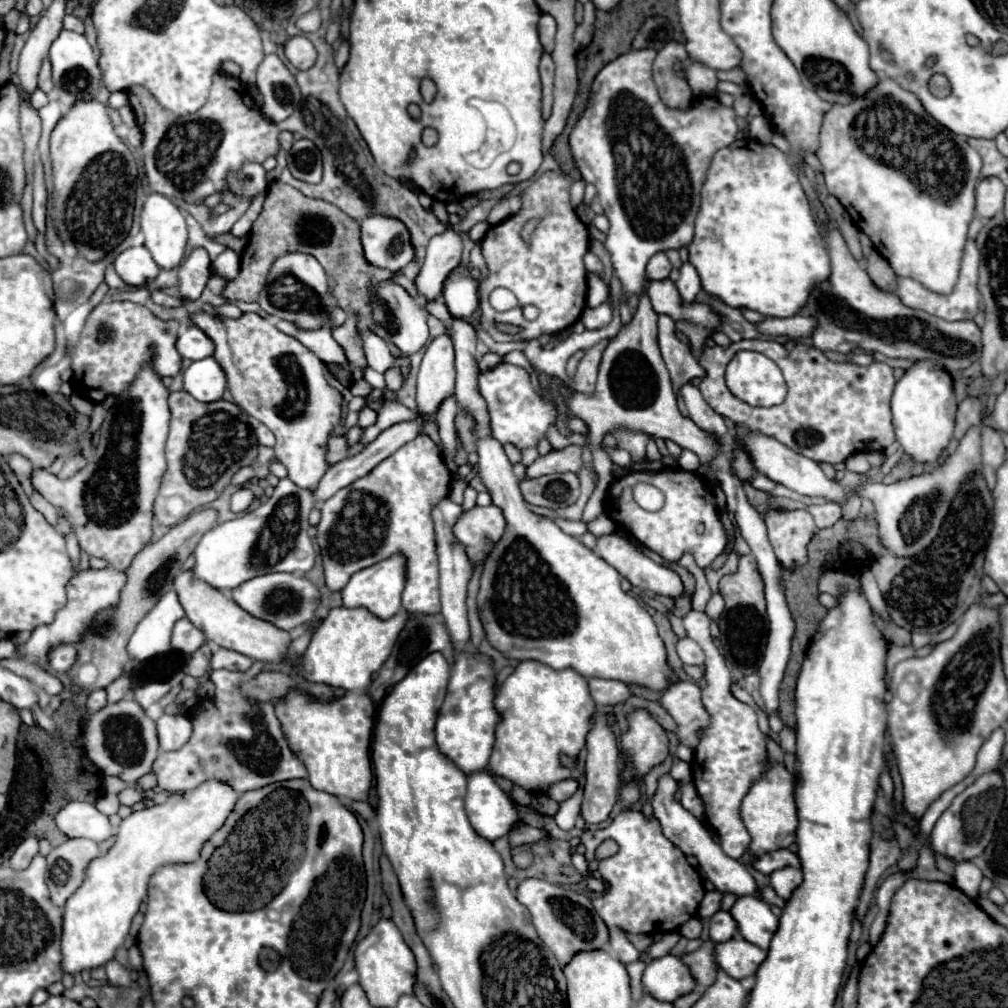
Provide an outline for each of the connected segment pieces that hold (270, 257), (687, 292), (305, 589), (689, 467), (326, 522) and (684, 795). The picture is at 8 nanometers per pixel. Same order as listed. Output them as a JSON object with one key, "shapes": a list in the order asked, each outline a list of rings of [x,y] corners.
{"shapes":[[[[274,181],[268,187],[268,197],[264,201],[262,213],[252,225],[250,231],[250,241],[248,247],[244,249],[240,257],[240,273],[234,281],[228,283],[224,289],[222,297],[230,301],[258,301],[258,293],[264,287],[268,269],[280,253],[286,251],[302,251],[302,253],[312,253],[320,265],[326,269],[328,277],[334,281],[334,299],[346,313],[356,313],[358,315],[358,329],[372,329],[380,337],[386,337],[386,331],[378,327],[372,321],[372,311],[370,311],[370,287],[394,277],[394,271],[374,267],[366,261],[362,243],[360,243],[360,227],[358,221],[350,219],[344,211],[336,209],[336,205],[322,201],[322,199],[312,199],[302,195],[298,189]]],[[[684,263],[680,267],[680,279],[676,281],[676,287],[678,287],[684,301],[694,301],[702,283],[700,283],[700,275],[692,263]]],[[[268,573],[264,577],[254,577],[252,581],[246,581],[244,585],[240,585],[240,589],[230,591],[230,597],[250,615],[264,619],[264,621],[270,621],[284,631],[290,631],[290,629],[306,625],[314,619],[320,591],[316,589],[316,585],[312,581],[308,581],[302,575]]],[[[684,449],[682,455],[680,455],[680,467],[686,469],[686,471],[696,471],[700,467],[700,461],[692,451]]],[[[420,435],[402,445],[368,475],[326,499],[320,507],[322,519],[316,527],[326,587],[330,591],[342,591],[356,571],[388,559],[394,553],[404,553],[408,581],[402,593],[402,607],[410,613],[440,613],[438,565],[430,511],[432,505],[448,493],[448,487],[450,471],[440,457],[438,445],[428,435]]],[[[690,781],[690,783],[678,783],[678,785],[680,785],[678,791],[680,791],[680,803],[682,803],[682,807],[686,811],[690,811],[696,819],[700,819],[700,815],[704,819],[704,805],[702,805],[698,793],[696,793],[694,783]]]]}

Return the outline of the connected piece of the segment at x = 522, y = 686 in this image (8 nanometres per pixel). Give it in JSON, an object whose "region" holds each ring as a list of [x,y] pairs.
{"region":[[[522,661],[502,683],[496,707],[502,713],[502,723],[496,729],[496,745],[488,763],[494,775],[530,793],[544,791],[572,775],[572,769],[560,763],[560,755],[578,757],[586,745],[586,735],[592,729],[592,715],[596,711],[596,703],[582,675],[574,669],[556,671],[538,661]]]}

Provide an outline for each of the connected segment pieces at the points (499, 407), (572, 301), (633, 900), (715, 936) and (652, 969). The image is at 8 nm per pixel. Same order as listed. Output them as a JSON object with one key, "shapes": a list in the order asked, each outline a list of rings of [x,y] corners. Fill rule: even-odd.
{"shapes":[[[[500,363],[490,371],[484,371],[478,381],[480,393],[488,403],[490,419],[492,419],[492,435],[500,443],[514,443],[518,449],[538,445],[540,437],[548,433],[548,427],[556,421],[556,409],[552,403],[544,401],[536,395],[532,387],[532,379],[526,369]]],[[[558,171],[542,173],[530,187],[526,187],[522,197],[522,207],[518,213],[510,215],[498,225],[492,225],[484,239],[480,241],[482,255],[488,263],[490,275],[480,279],[480,327],[494,339],[494,341],[530,341],[538,339],[540,335],[554,335],[564,331],[566,327],[574,325],[584,311],[586,301],[587,279],[586,269],[582,257],[588,251],[588,229],[578,219],[576,211],[570,207],[570,181]],[[530,219],[540,219],[536,229],[530,233],[528,239],[522,239],[520,231]],[[494,287],[510,289],[516,299],[518,307],[510,311],[496,311],[488,303],[488,295]],[[534,305],[538,307],[538,317],[534,321],[524,319],[522,307]],[[496,323],[514,327],[514,333],[506,333],[496,329]]],[[[628,809],[618,813],[606,829],[584,829],[580,839],[586,847],[588,861],[594,859],[596,847],[602,841],[614,839],[618,843],[618,853],[598,863],[598,873],[608,883],[608,889],[600,897],[594,897],[592,903],[610,929],[608,951],[616,953],[622,963],[640,959],[640,951],[634,951],[634,945],[626,939],[624,931],[648,935],[668,933],[680,929],[698,913],[698,905],[704,897],[702,879],[686,861],[686,855],[664,837],[654,815],[646,817],[642,811]]],[[[718,911],[710,919],[710,939],[714,943],[724,943],[738,933],[738,923],[728,911]]],[[[664,955],[652,959],[644,971],[644,989],[660,1001],[676,1001],[696,987],[690,969],[678,955]]]]}

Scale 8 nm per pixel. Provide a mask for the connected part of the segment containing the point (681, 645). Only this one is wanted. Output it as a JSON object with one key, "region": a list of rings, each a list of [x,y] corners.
{"region":[[[688,637],[678,639],[676,651],[686,665],[702,665],[704,663],[704,651],[700,649],[700,645],[696,645],[696,641],[692,641]]]}

